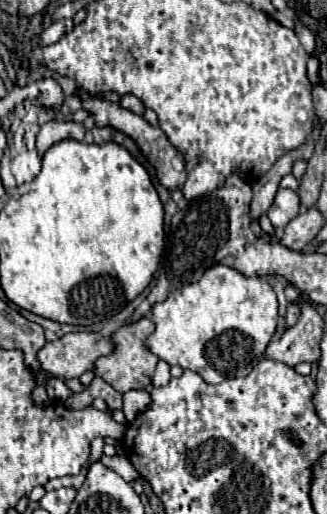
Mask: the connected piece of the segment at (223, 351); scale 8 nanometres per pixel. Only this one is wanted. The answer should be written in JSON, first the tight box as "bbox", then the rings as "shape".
{"bbox":[145,265,277,383],"shape":[[[215,265],[195,283],[175,289],[151,309],[155,331],[145,347],[167,361],[197,371],[207,383],[245,377],[263,359],[277,327],[277,297],[263,277],[245,277],[235,267]]]}

